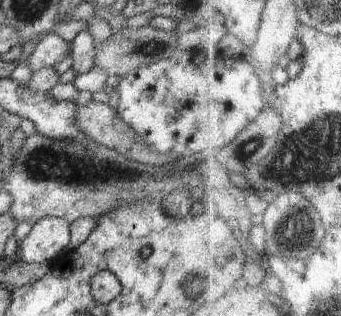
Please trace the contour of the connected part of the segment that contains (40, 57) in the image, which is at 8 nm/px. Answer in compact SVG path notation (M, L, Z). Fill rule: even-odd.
M54 32L46 35L41 38L33 53L28 56L27 64L32 71L53 67L54 64L62 62L71 54L70 42L65 41Z

